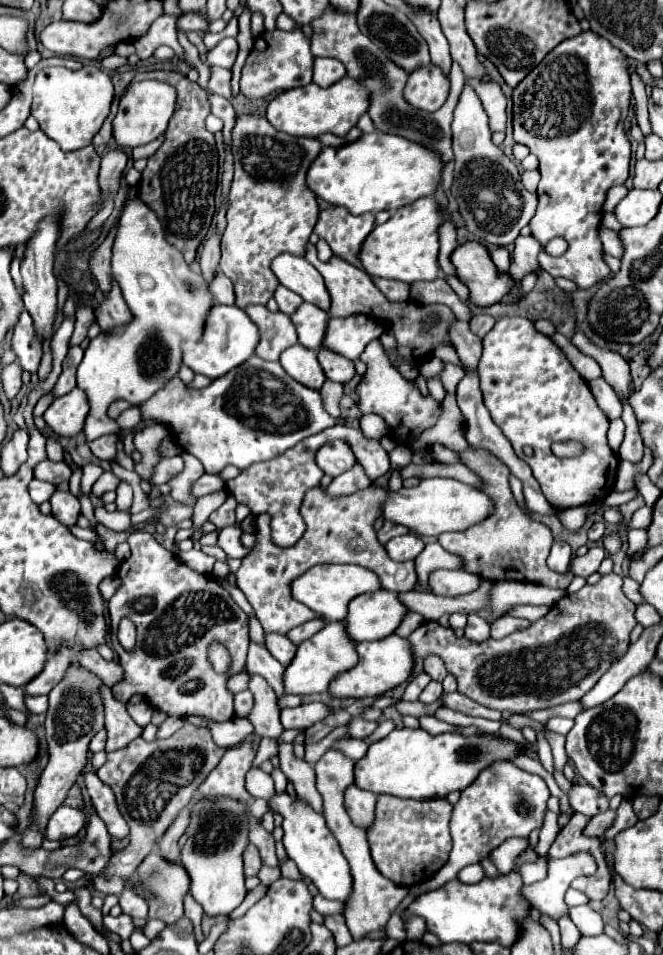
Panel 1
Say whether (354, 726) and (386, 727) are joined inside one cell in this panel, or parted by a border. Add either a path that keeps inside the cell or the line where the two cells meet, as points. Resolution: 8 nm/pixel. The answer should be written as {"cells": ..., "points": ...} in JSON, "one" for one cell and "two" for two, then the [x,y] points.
{"cells":"two","points":[[363,740],[364,738],[367,738],[369,735],[371,735],[371,733],[374,733],[376,731],[378,724]]}

